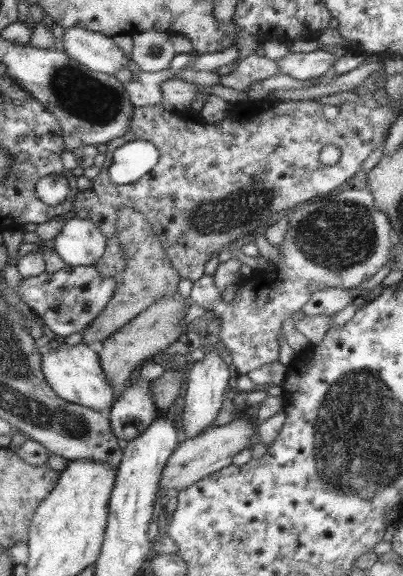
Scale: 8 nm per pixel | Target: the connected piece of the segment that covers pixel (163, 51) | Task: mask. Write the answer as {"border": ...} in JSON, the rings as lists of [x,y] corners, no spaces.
{"border":[[[150,29],[150,31],[140,31],[140,33],[129,35],[132,40],[129,57],[140,70],[154,72],[169,67],[175,54],[172,50],[170,34]]]}

